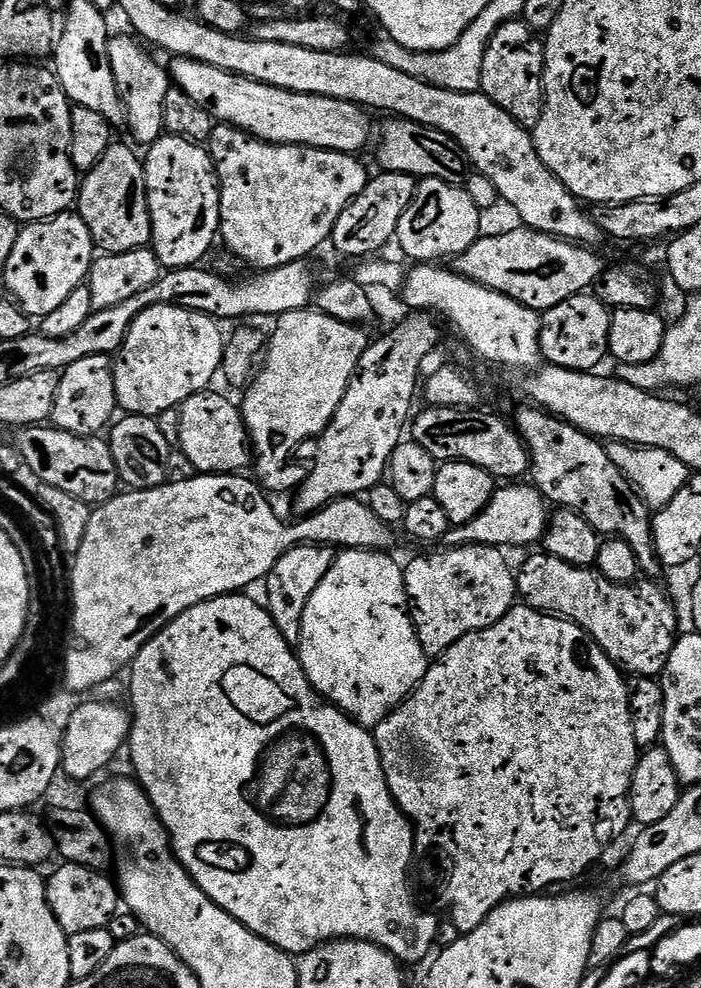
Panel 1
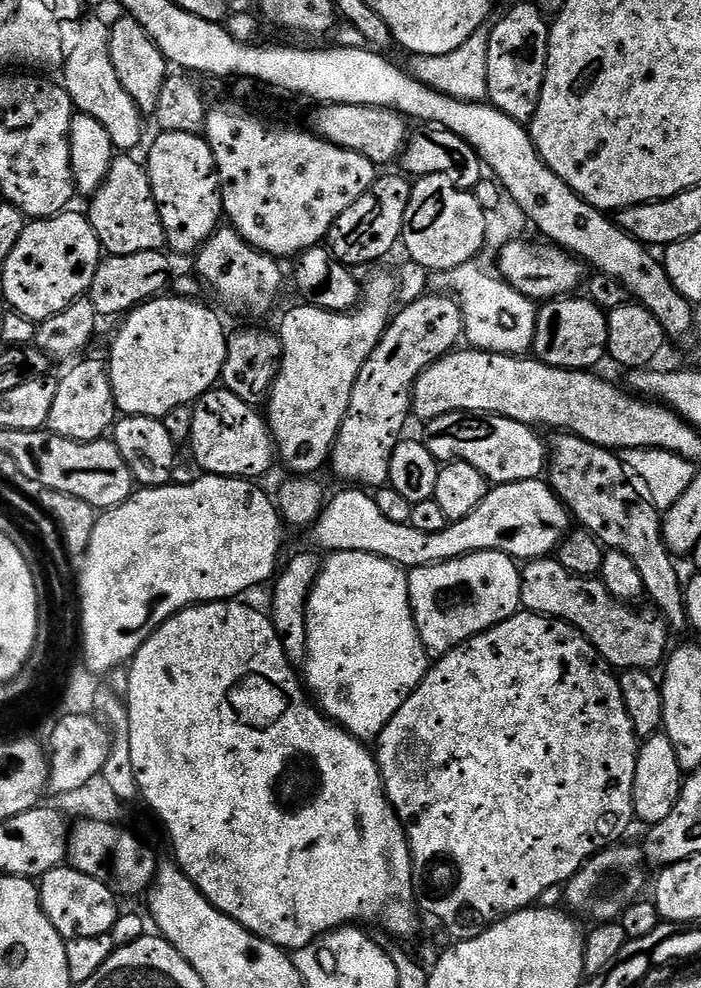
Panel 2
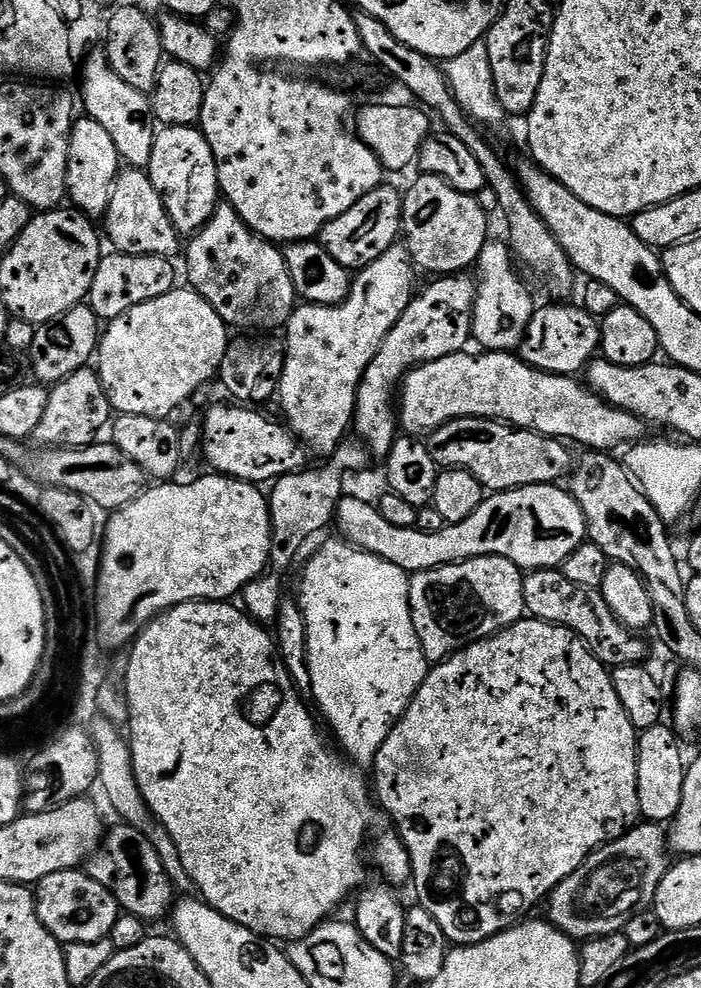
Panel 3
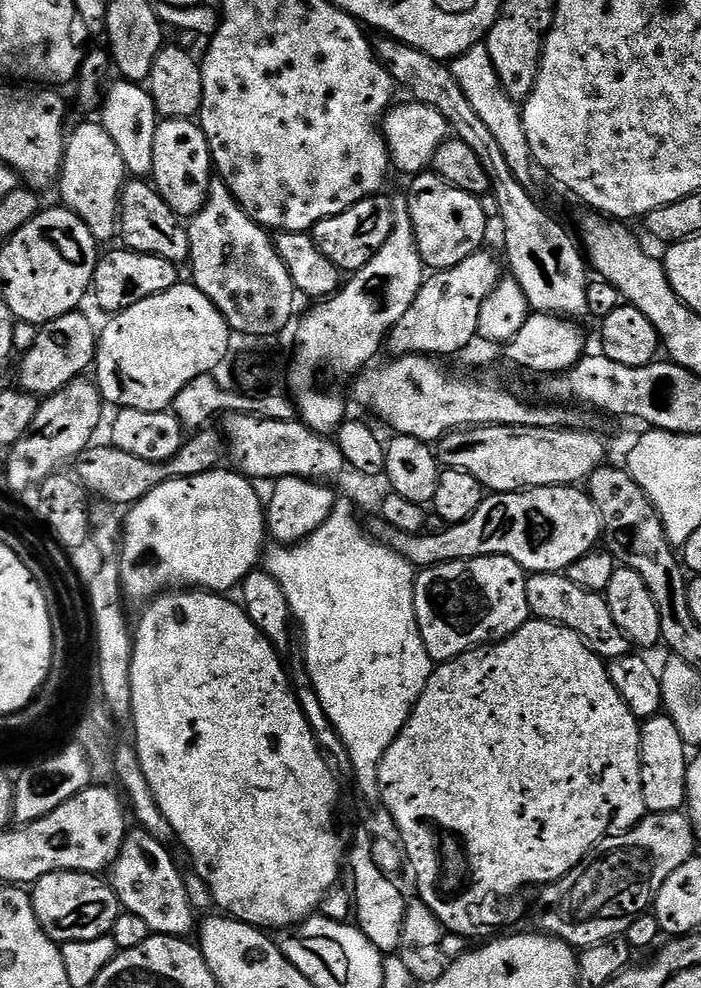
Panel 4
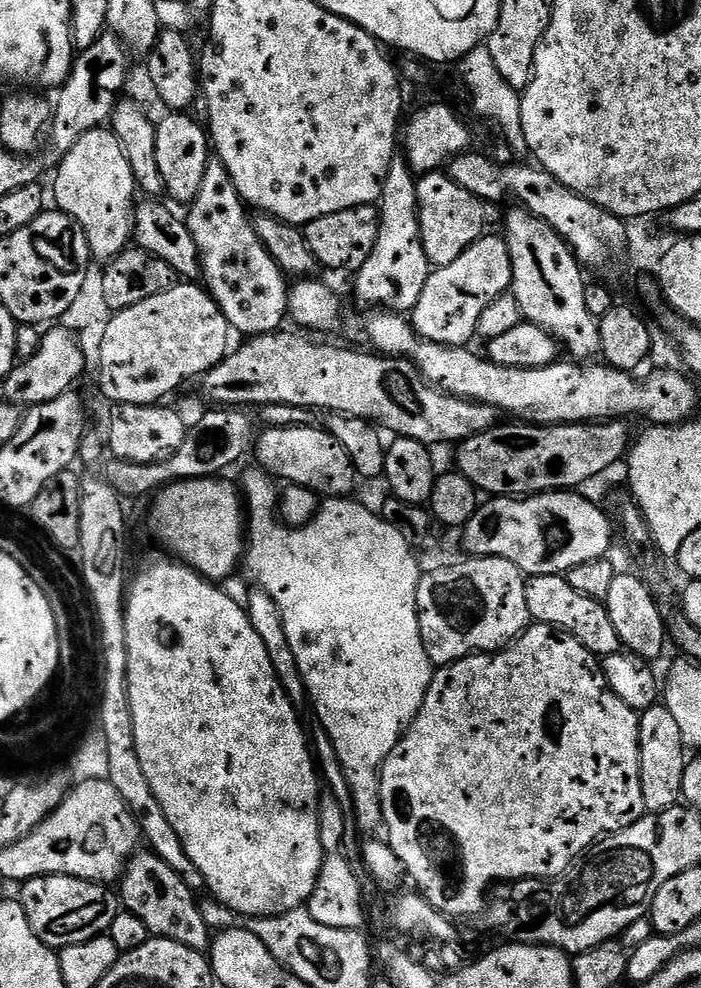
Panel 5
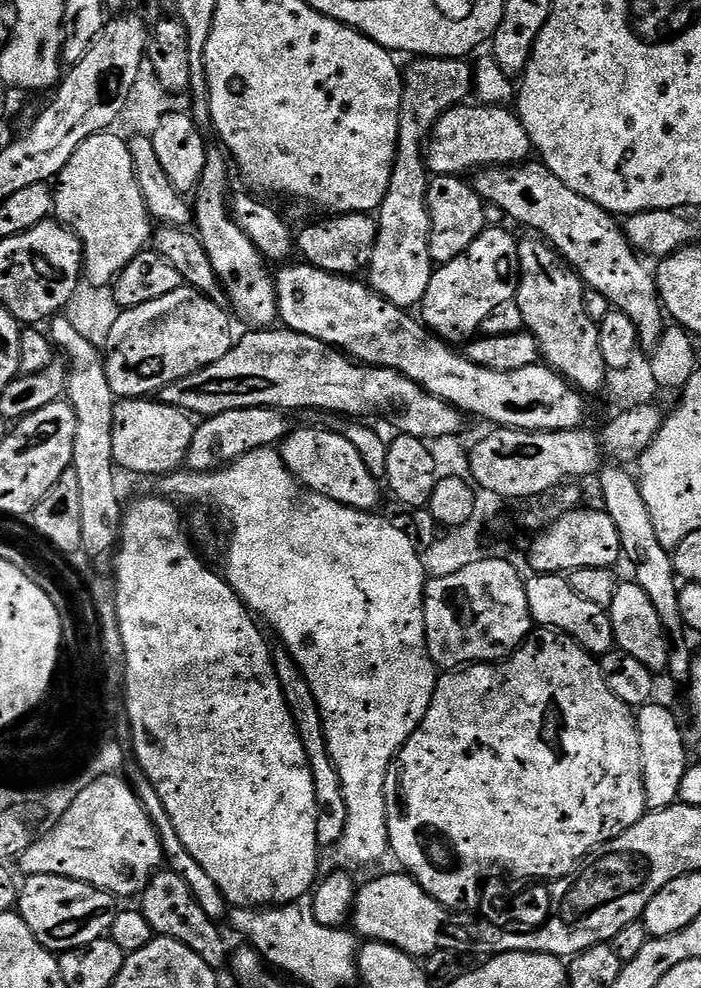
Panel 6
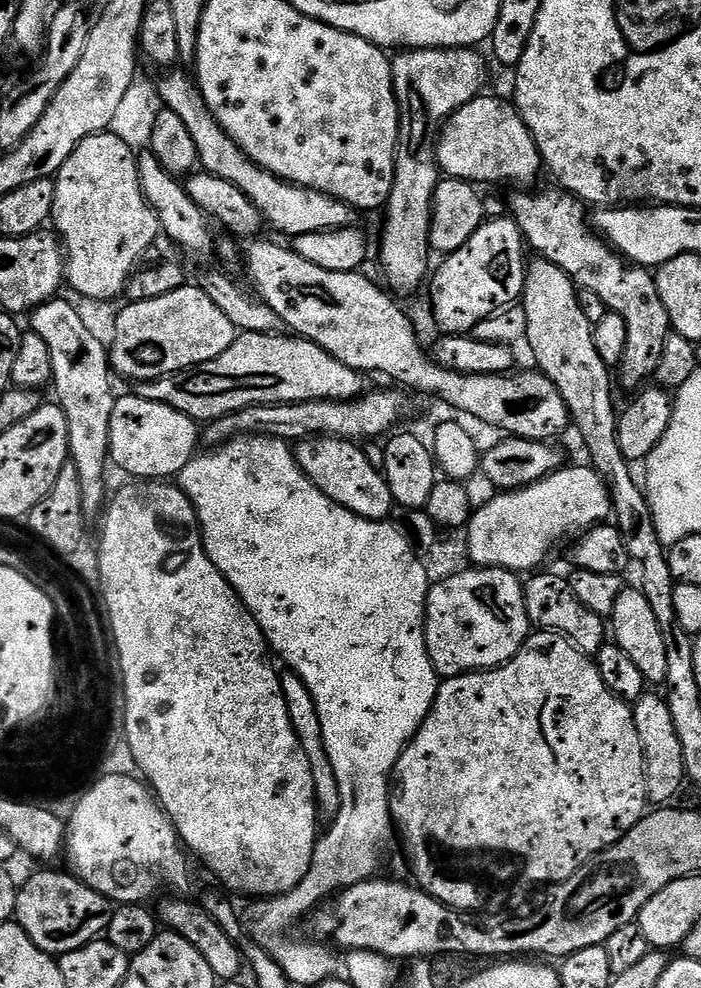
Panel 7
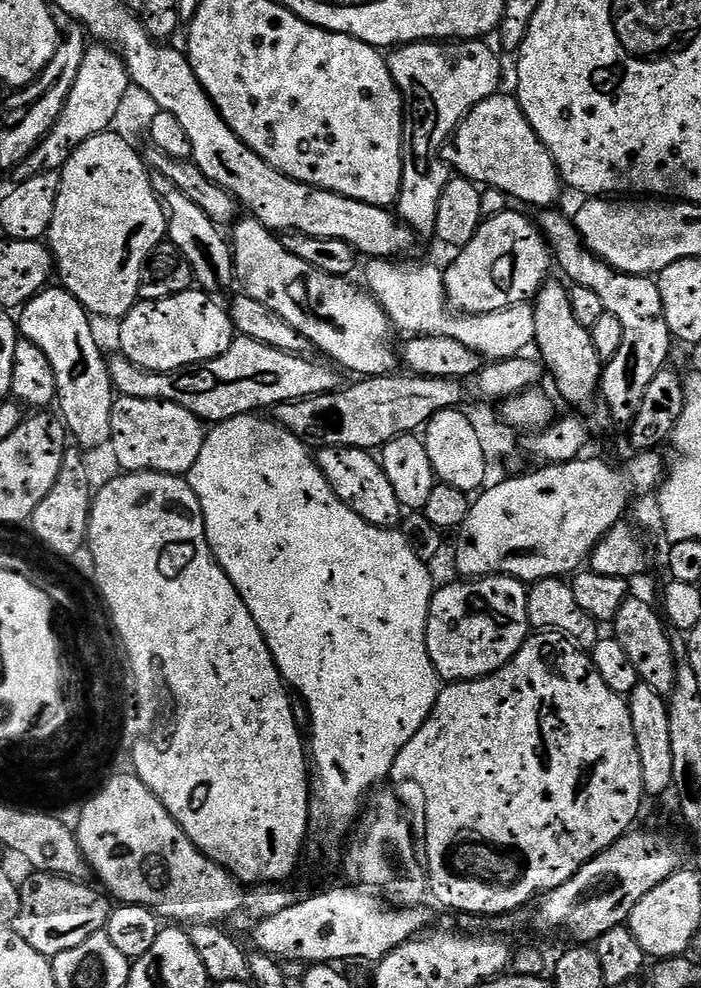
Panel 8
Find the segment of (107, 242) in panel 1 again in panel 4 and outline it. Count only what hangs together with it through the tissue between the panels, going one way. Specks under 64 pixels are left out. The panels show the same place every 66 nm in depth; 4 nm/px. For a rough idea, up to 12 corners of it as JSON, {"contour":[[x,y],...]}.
{"contour":[[144,178],[120,191],[118,236],[132,252],[189,259],[185,221]]}

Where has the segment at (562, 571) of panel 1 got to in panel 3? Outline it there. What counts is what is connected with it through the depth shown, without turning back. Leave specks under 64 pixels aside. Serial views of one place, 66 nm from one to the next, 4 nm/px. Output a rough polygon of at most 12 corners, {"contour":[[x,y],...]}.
{"contour":[[554,568],[524,577],[529,617],[575,632],[609,669],[647,646],[599,588]]}

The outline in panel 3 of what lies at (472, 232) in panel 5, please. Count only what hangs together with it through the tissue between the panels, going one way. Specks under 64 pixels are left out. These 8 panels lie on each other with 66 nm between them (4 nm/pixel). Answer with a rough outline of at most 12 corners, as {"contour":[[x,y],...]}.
{"contour":[[424,174],[402,240],[432,274],[471,269],[490,238],[475,195]]}

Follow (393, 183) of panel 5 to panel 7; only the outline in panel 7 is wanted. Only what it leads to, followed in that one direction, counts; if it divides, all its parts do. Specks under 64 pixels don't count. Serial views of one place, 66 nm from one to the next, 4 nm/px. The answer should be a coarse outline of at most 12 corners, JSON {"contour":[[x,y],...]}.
{"contour":[[475,47],[393,55],[400,107],[379,263],[429,275],[443,126],[485,91]]}

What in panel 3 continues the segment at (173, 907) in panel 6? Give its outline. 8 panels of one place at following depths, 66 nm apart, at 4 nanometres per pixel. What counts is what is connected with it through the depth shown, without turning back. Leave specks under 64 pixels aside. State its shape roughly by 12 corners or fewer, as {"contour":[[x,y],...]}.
{"contour":[[109,827],[86,861],[127,915],[169,915],[174,889],[145,835]]}

